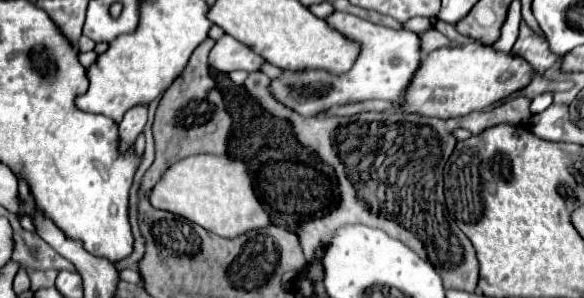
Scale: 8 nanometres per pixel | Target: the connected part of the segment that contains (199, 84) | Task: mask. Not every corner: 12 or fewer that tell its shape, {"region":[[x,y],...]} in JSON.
{"region":[[213,38],[155,112],[143,192],[175,162],[227,154],[231,116],[209,76]]}

